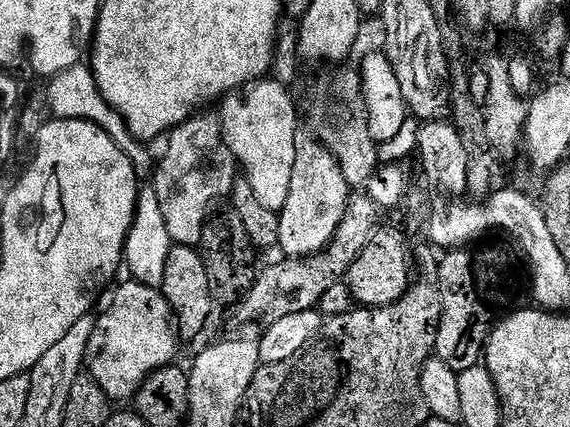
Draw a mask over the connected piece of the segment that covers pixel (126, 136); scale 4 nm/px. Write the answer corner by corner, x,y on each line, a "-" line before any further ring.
80,64
73,68
65,68
65,72
56,74
46,83
46,86
47,102
51,105
51,110
55,113
52,115
56,119
85,120
97,124
102,130
109,132
109,136
119,145
121,152
129,156
129,160
135,165
135,170
140,176
152,173
153,158
151,162
151,154
147,151
150,149
131,134
126,120
111,107
109,100
105,100
105,96
101,96
101,88
97,88
97,80
90,65

